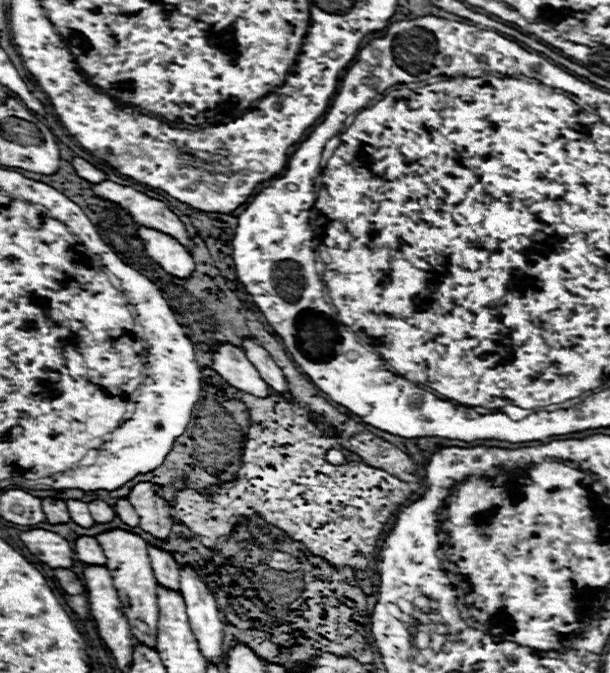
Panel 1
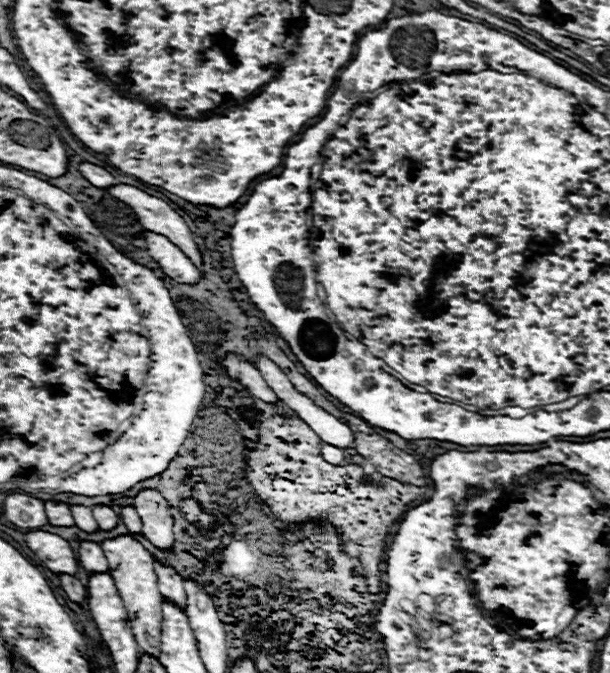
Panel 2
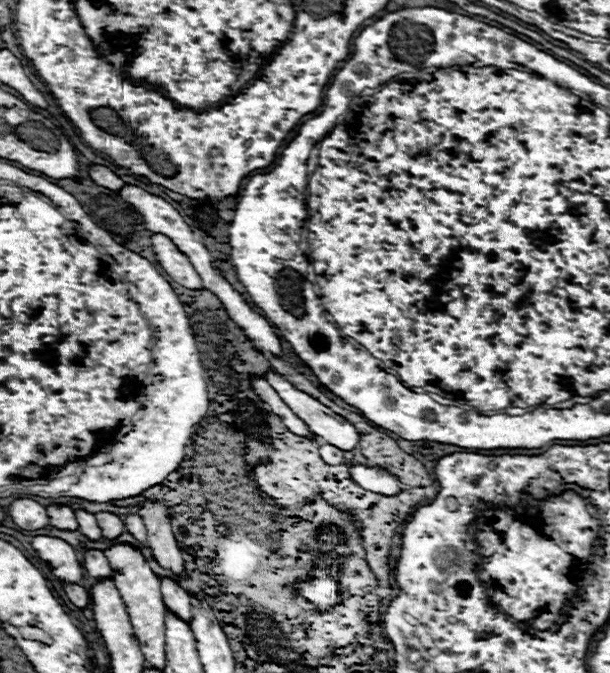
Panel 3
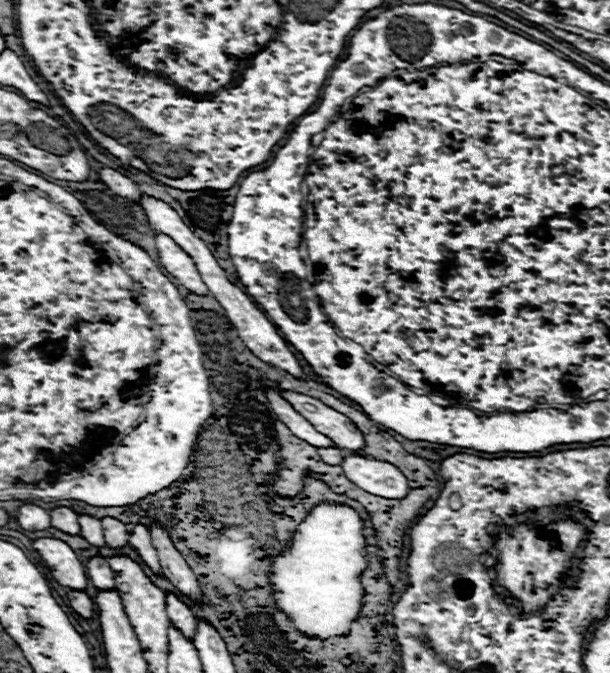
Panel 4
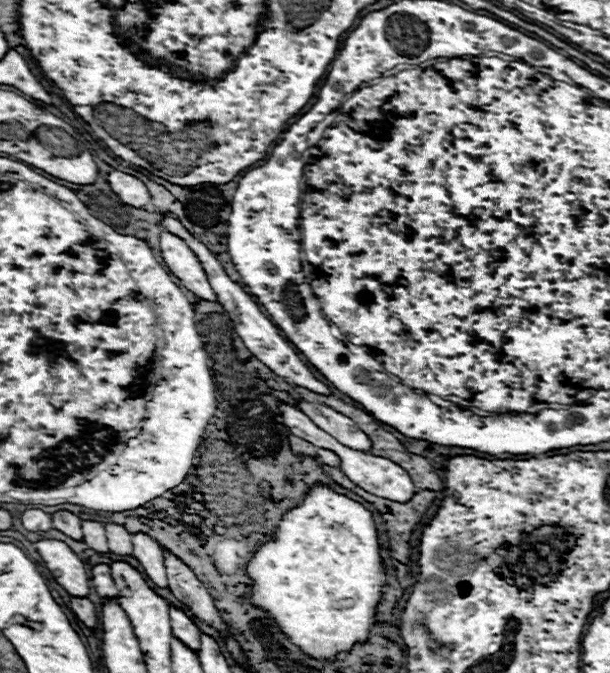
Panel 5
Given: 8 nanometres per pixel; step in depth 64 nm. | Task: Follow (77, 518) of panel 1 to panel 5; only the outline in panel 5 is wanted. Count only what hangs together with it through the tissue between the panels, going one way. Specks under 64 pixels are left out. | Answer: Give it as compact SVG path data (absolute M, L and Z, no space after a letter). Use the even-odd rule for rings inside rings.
M82 520L82 532L84 532L84 542L92 550L96 550L96 552L108 552L104 524L92 522L92 520Z

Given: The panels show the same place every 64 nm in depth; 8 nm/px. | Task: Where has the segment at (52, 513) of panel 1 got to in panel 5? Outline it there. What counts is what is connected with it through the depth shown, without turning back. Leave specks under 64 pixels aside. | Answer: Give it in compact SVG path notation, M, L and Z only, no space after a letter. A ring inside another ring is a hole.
M58 510L52 514L52 522L54 522L54 528L64 532L66 536L74 538L74 540L80 540L82 538L82 528L80 528L80 518L68 510Z

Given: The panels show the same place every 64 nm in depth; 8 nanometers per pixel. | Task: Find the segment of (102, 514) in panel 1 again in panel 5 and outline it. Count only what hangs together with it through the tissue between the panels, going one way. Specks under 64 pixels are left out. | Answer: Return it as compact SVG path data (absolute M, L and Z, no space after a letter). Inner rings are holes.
M108 522L104 528L106 528L106 538L108 538L110 552L132 554L132 534L124 526Z

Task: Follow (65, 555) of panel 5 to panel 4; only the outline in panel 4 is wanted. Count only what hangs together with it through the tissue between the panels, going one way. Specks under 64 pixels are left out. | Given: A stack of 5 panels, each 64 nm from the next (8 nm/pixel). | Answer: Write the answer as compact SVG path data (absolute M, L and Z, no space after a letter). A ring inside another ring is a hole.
M38 538L32 544L46 562L46 566L56 572L52 576L56 578L58 584L74 590L86 590L88 584L86 570L78 560L76 552L66 542L58 538Z

